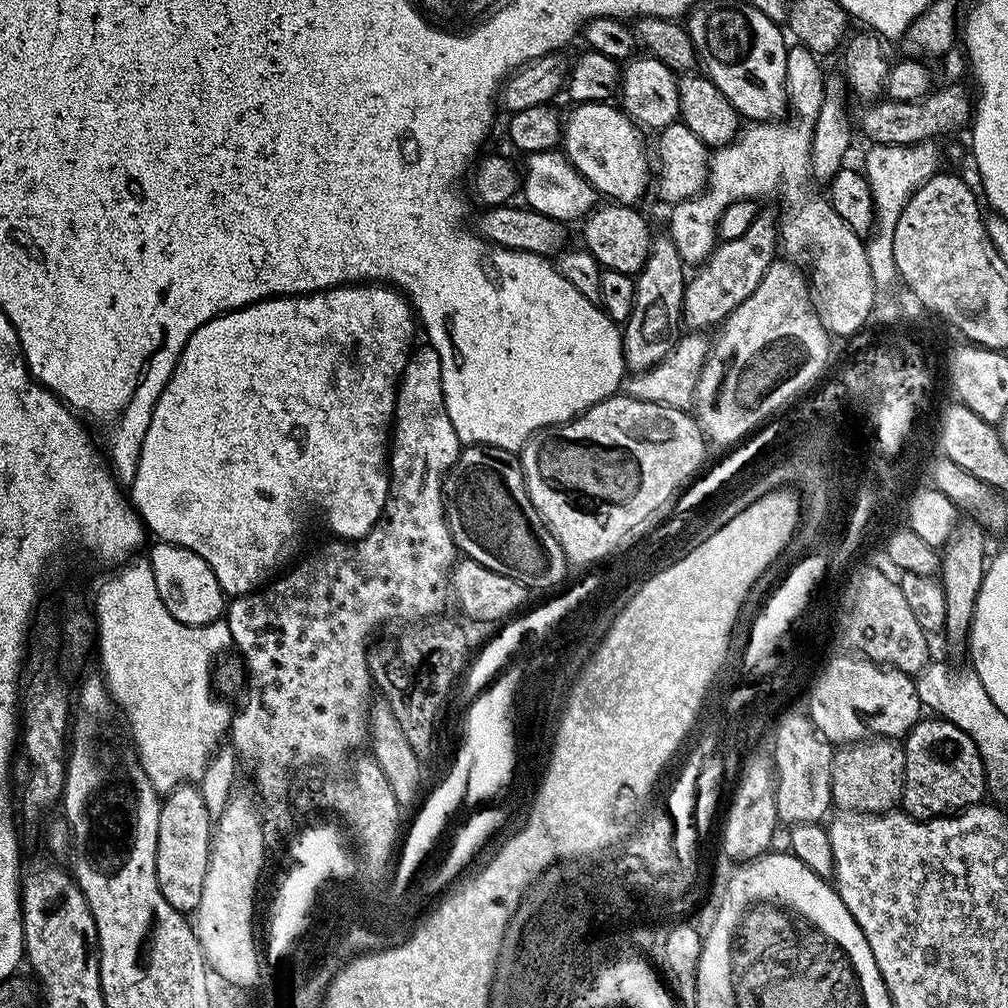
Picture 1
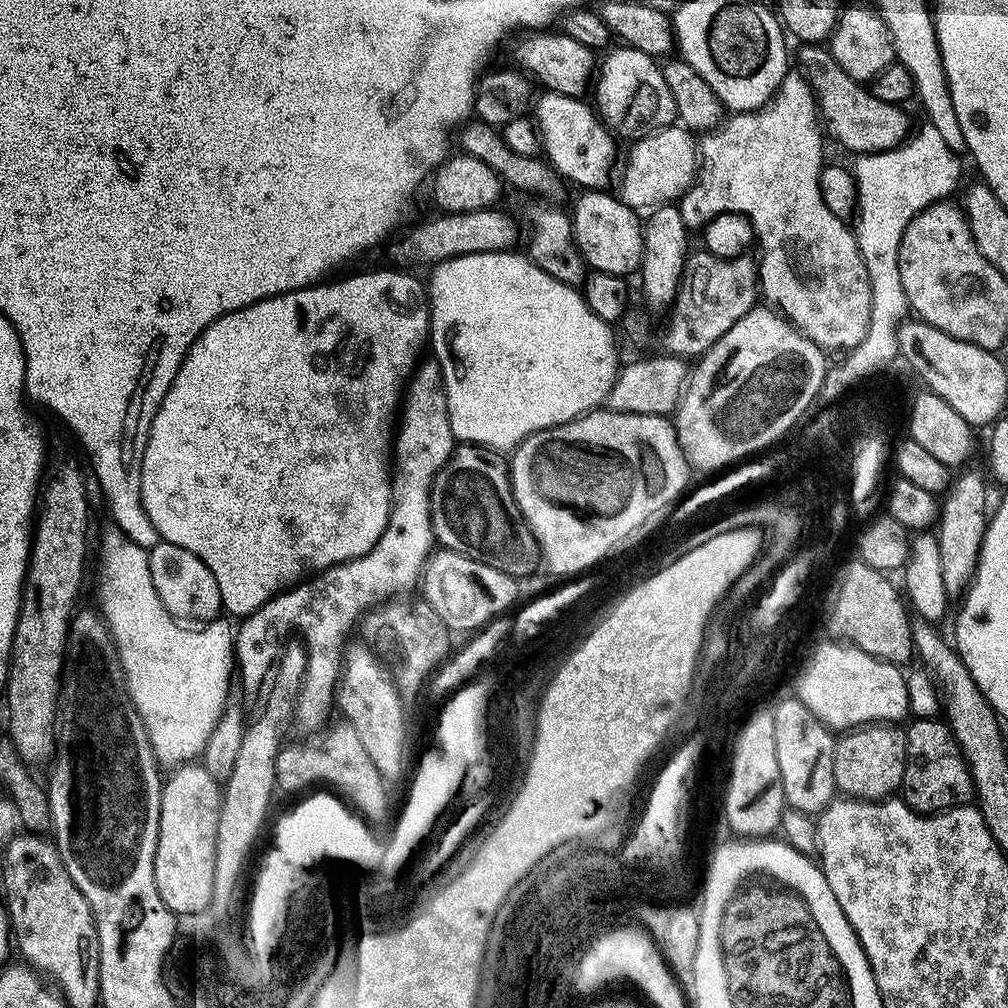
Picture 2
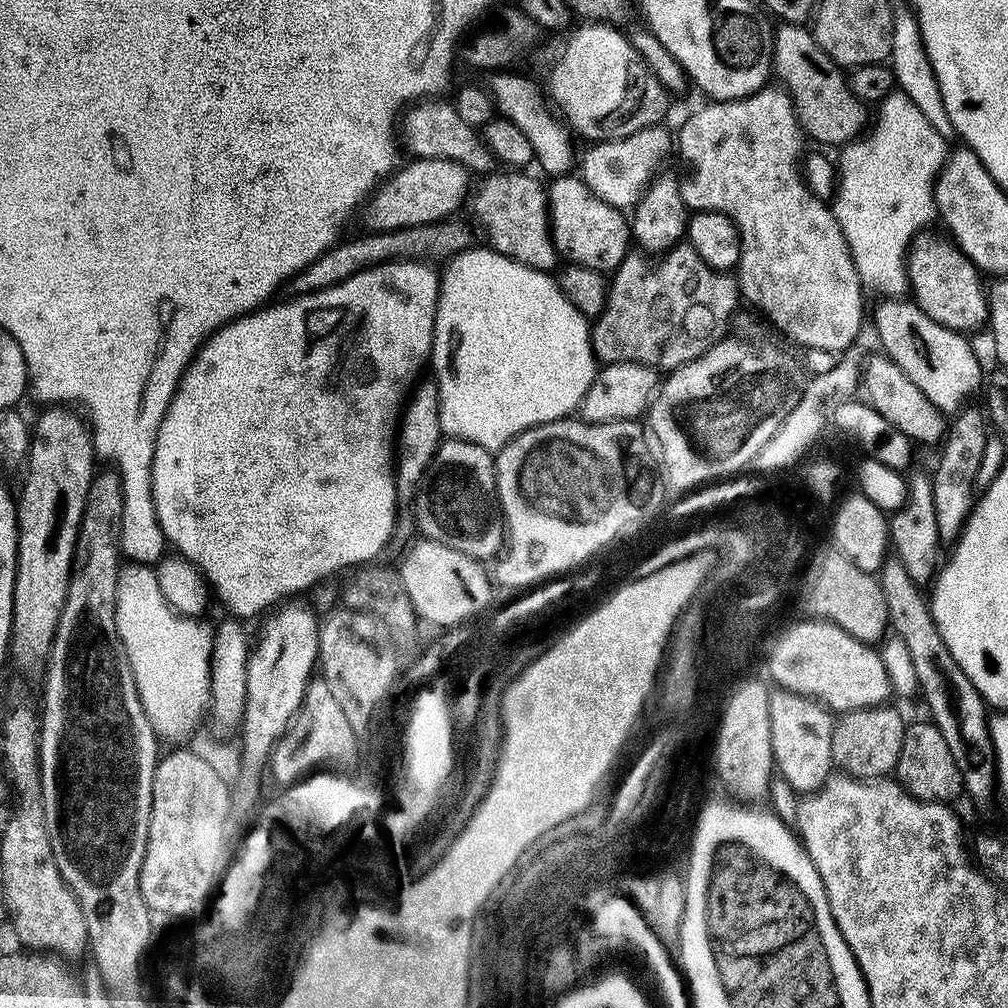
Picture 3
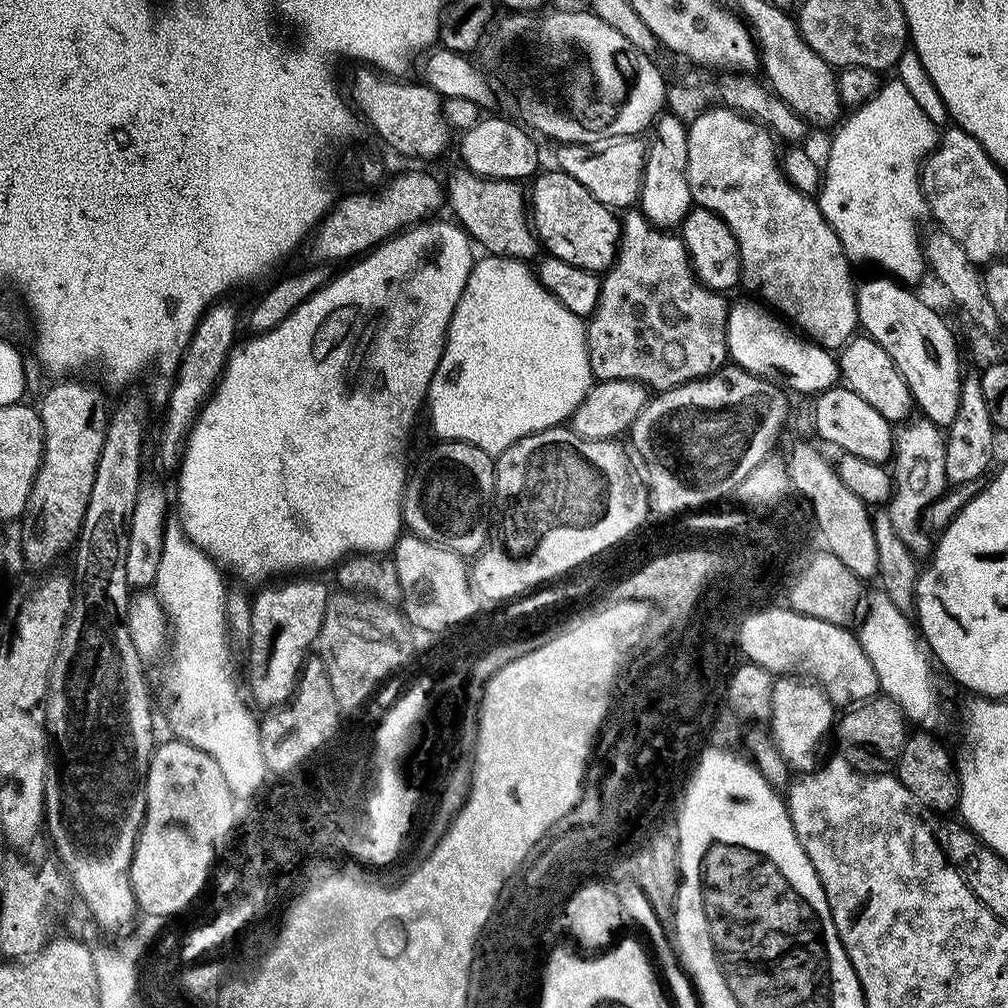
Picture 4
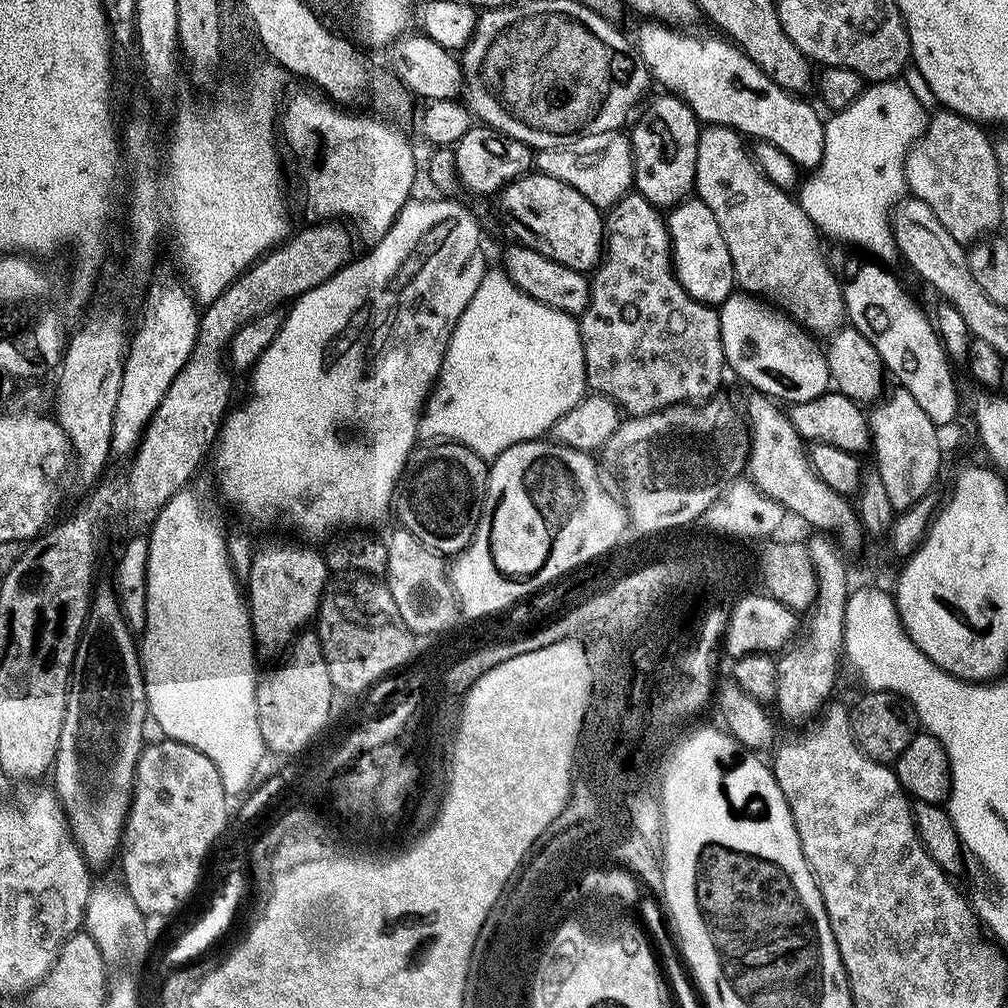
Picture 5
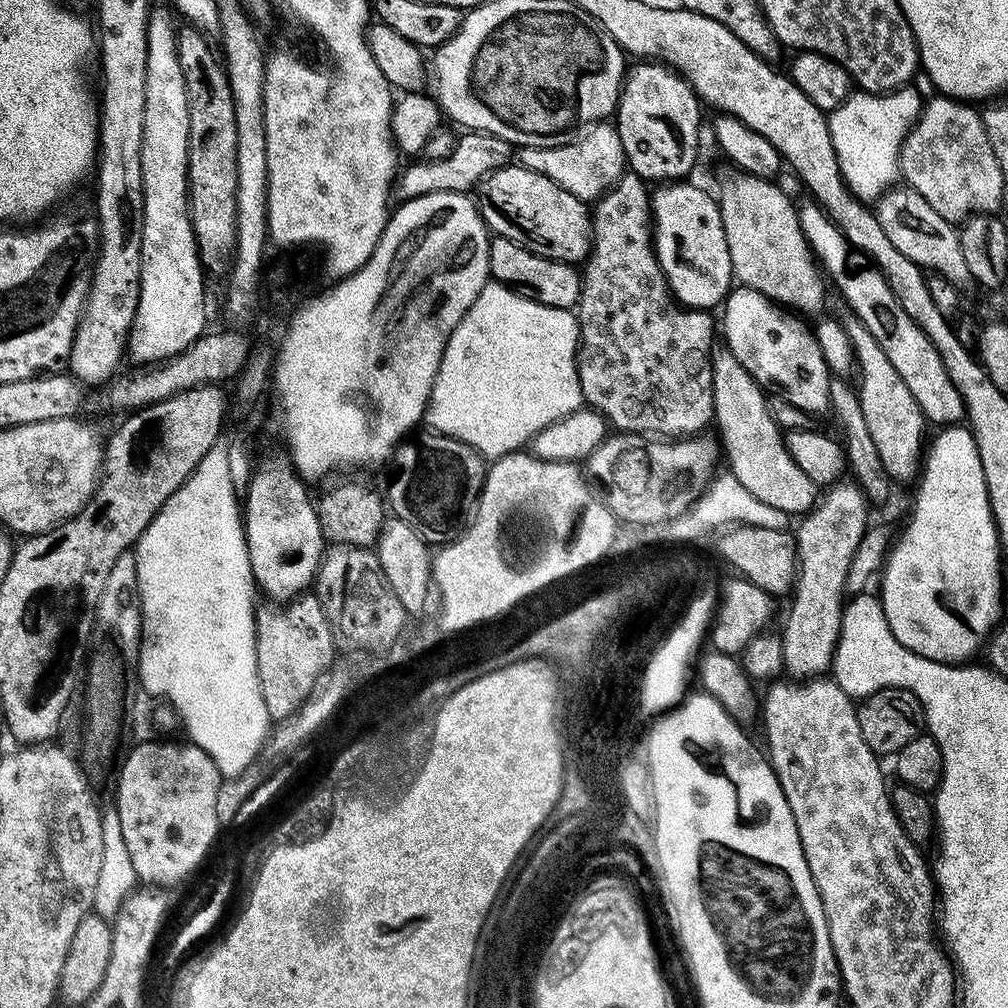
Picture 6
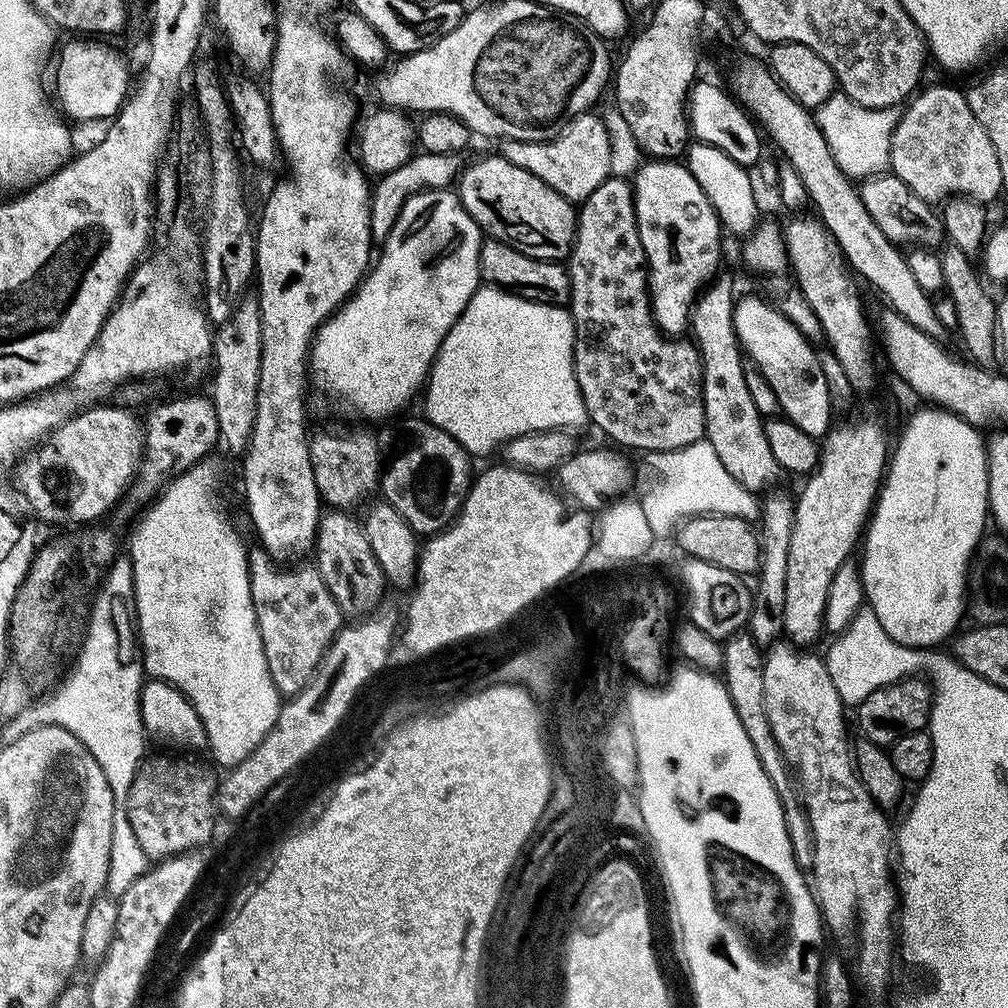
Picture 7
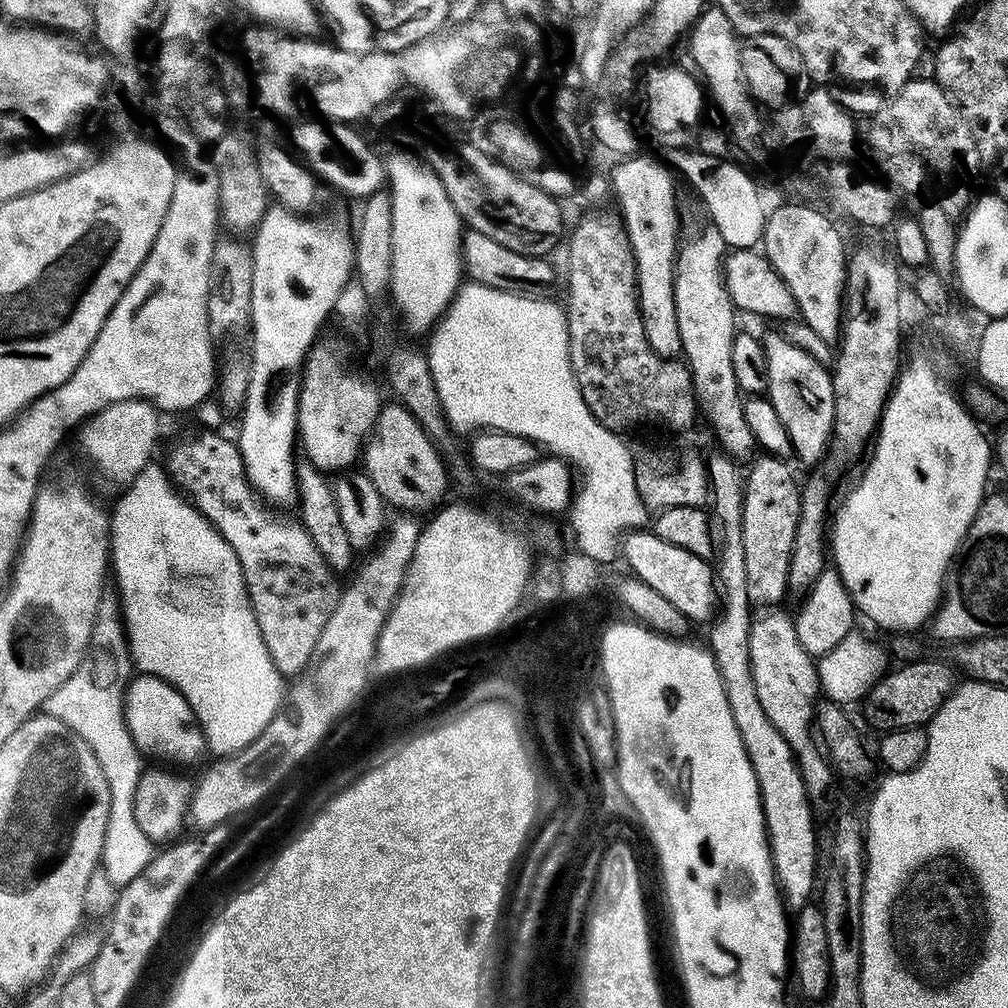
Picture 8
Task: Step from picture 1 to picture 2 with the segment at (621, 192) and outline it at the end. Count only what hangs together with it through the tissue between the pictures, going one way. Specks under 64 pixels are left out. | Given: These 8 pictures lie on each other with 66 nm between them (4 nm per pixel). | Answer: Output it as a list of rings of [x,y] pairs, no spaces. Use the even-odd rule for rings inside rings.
[[[544,90],[541,93],[534,100],[534,123],[543,155],[551,164],[553,172],[565,181],[573,180],[574,183],[581,184],[579,187],[584,190],[607,189],[608,175],[616,160],[617,141],[613,133],[594,111],[591,103],[583,104],[583,99],[558,92]]]

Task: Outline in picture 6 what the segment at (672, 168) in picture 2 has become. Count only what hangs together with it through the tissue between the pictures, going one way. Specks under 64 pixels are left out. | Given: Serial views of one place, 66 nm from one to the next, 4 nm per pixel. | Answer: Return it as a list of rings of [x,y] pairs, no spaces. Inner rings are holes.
[[[596,122],[589,128],[592,129],[585,136],[580,136],[569,144],[558,142],[549,148],[520,148],[519,163],[538,174],[546,174],[546,178],[558,182],[558,186],[570,190],[574,198],[595,202],[620,181],[626,171],[626,161],[622,138],[611,123]]]

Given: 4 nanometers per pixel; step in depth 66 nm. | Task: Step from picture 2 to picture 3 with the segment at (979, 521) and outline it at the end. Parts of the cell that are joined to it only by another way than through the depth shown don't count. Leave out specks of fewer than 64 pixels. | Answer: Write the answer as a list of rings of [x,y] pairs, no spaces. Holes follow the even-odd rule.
[[[983,407],[968,408],[951,421],[943,441],[944,453],[940,456],[940,466],[934,473],[934,503],[936,504],[937,528],[941,541],[955,541],[964,531],[974,511],[974,496],[972,500],[972,486],[974,487],[976,474],[981,466],[983,454],[990,437],[990,424],[986,419]]]

